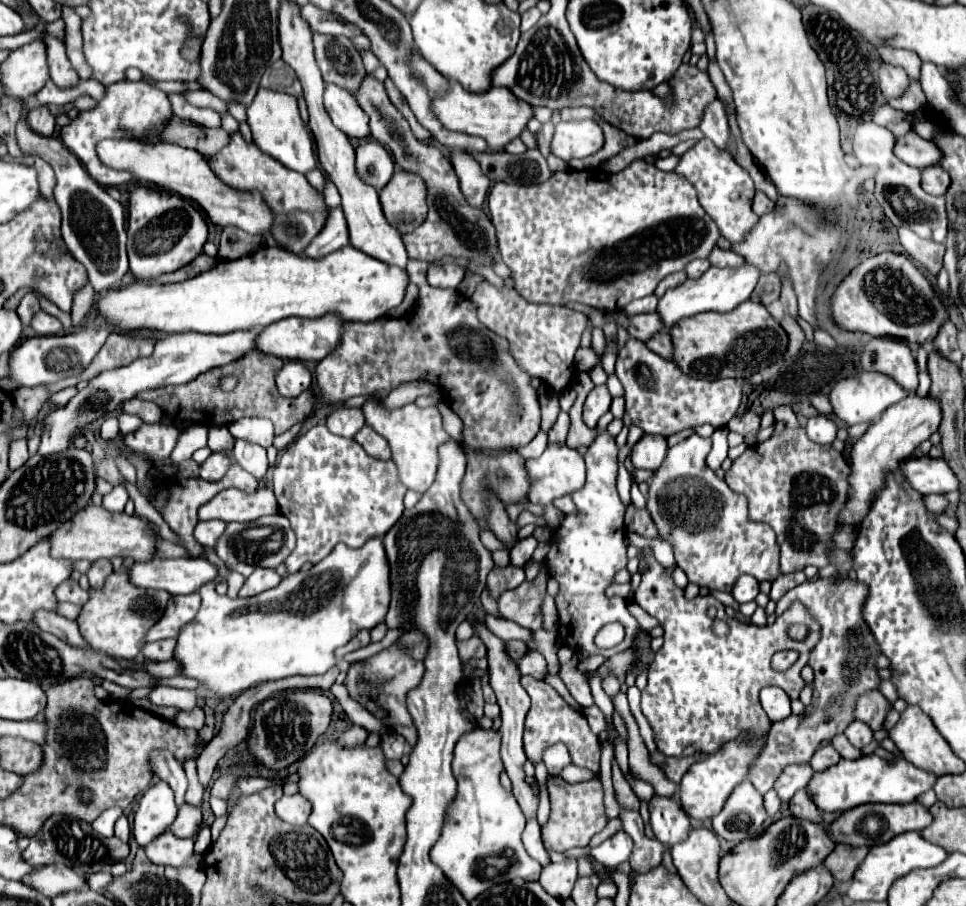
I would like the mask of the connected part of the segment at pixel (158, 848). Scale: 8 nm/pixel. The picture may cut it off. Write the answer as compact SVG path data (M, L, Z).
M167 830L165 834L159 834L159 838L149 842L149 846L145 846L145 854L155 864L181 866L193 854L193 840L177 838L171 830Z

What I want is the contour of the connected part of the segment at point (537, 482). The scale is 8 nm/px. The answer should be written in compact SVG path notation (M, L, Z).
M547 446L539 458L527 460L525 466L533 482L529 490L529 500L533 504L551 504L555 498L573 494L573 490L581 490L581 486L585 486L585 460L569 446Z

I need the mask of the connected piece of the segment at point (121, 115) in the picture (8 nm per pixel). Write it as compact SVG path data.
M121 80L117 84L111 84L107 88L107 94L101 102L97 102L97 106L93 110L81 112L79 118L75 118L69 126L61 128L61 140L63 144L83 162L83 166L87 168L87 172L105 188L109 186L123 186L127 182L131 182L131 174L129 172L119 172L113 168L107 168L105 164L101 164L101 160L97 158L95 146L105 140L105 138L127 138L125 130L133 132L141 142L147 144L157 144L161 142L159 132L163 130L167 118L171 118L171 102L167 98L165 92L149 86L147 82L131 82L131 80Z

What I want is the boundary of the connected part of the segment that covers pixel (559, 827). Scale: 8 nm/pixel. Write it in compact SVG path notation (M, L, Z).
M551 776L547 780L547 792L549 792L549 802L551 802L551 814L549 814L547 824L541 828L543 844L547 850L567 852L571 848L583 848L589 844L591 836L603 830L603 826L607 824L605 810L603 810L601 780L569 784L559 776Z

